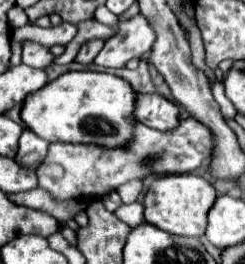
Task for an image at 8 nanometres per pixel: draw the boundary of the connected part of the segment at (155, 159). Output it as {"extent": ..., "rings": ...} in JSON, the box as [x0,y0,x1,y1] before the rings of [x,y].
{"extent":[39,119,215,199],"rings":[[[183,119],[177,129],[155,131],[143,123],[135,125],[133,141],[123,149],[105,149],[99,145],[51,143],[49,155],[39,165],[39,187],[57,199],[99,199],[131,179],[155,179],[175,173],[191,173],[211,159],[215,135],[195,119]]]}

